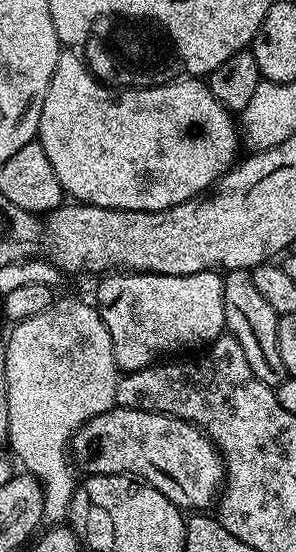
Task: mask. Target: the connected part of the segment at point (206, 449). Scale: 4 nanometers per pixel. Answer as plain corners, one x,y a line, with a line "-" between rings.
113,408
89,420
82,429
77,430
70,443
71,453
76,453
74,462
85,475
127,474
141,482
147,482
162,496
166,496
184,512
204,512
208,505
215,503
224,485
224,459
219,450
204,431
193,422
160,414
157,410
125,410

